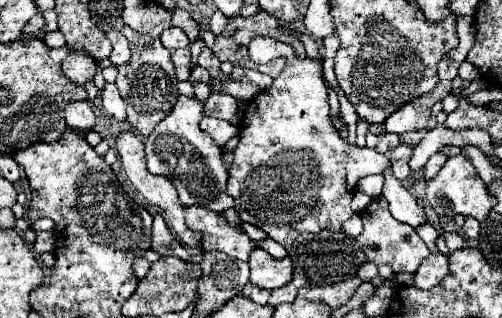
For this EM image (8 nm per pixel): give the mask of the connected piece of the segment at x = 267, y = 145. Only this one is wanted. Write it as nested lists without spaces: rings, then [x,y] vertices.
[[[292,59],[286,63],[274,83],[256,95],[244,109],[240,121],[240,141],[234,149],[234,163],[228,177],[228,195],[234,197],[234,207],[244,223],[252,223],[280,245],[292,245],[300,233],[318,233],[322,229],[340,231],[342,223],[352,217],[350,201],[356,183],[364,175],[382,173],[392,161],[412,159],[414,147],[400,143],[388,153],[378,153],[370,147],[348,145],[334,129],[328,111],[328,83],[322,77],[324,59]]]

